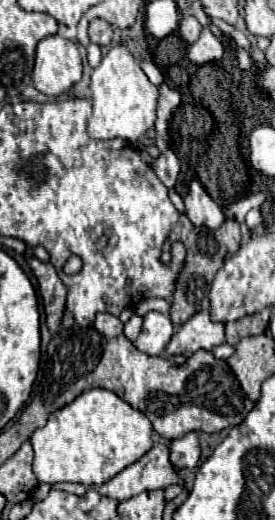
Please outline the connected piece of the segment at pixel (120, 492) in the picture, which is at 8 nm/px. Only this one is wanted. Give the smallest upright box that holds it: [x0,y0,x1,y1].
[94,444,184,502]

